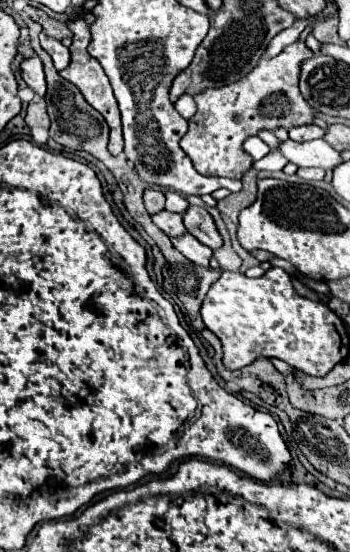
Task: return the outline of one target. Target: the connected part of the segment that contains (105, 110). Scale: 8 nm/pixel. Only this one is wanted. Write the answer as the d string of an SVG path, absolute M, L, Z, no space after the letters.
M77 18L77 20L73 20L73 22L69 24L69 28L71 28L71 32L73 32L73 44L71 44L71 48L69 48L69 50L71 50L71 64L69 64L65 70L61 70L59 74L61 74L61 78L65 78L65 80L69 80L71 84L75 84L75 86L81 90L83 98L107 120L107 124L109 124L109 128L111 128L109 152L111 152L111 154L119 154L119 152L123 150L121 116L119 116L119 108L117 108L117 100L115 100L115 96L113 96L113 90L111 90L111 86L109 86L109 80L107 80L101 64L99 64L97 60L93 60L93 56L87 52L87 46L89 46L89 40L91 40L89 26L85 24L83 18Z

